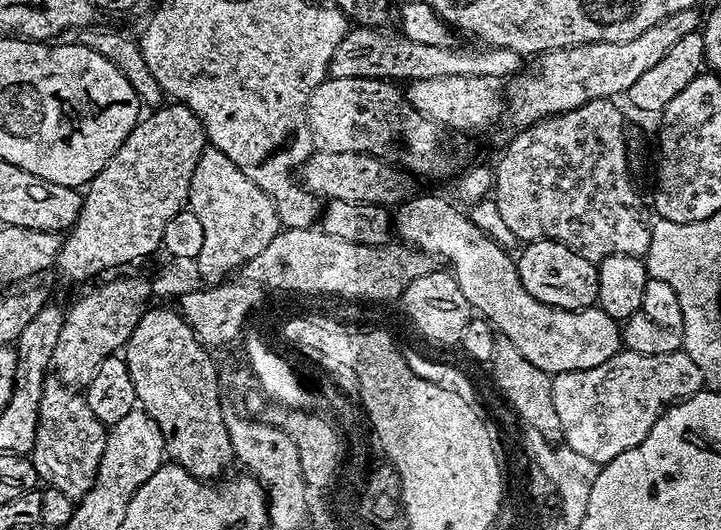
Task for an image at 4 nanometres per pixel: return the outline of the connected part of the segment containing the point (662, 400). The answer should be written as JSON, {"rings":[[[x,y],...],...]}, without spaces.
{"rings":[[[621,350],[614,354],[614,358],[602,362],[602,366],[590,366],[590,370],[558,372],[552,376],[554,407],[562,422],[563,443],[601,466],[618,458],[618,454],[626,454],[626,450],[641,444],[664,411],[704,387],[702,370],[698,370],[694,358],[690,358],[690,354],[683,350],[670,354],[638,354]]]}

